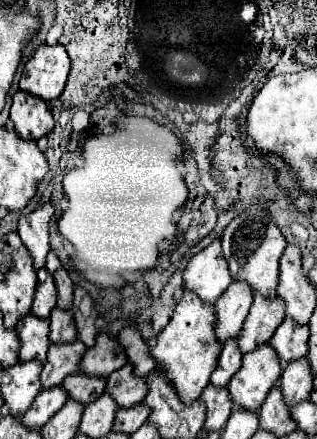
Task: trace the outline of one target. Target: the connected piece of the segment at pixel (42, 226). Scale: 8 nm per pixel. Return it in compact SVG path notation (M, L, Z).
M44 203L40 209L22 215L18 221L18 233L22 243L28 247L30 255L34 257L34 267L40 269L46 263L46 255L50 251L48 243L48 227L50 219L54 215L54 207L50 203Z

